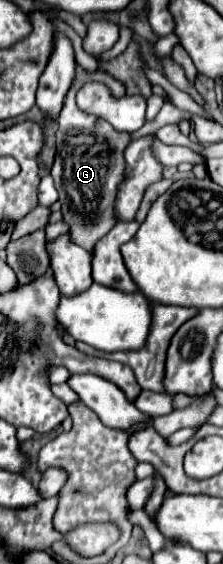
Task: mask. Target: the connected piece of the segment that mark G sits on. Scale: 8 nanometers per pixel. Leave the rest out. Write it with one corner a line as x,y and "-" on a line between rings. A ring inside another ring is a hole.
77,66
77,76
67,92
63,110
59,114
57,156
51,168
51,176
59,192
59,202
63,204
63,220
71,224
71,240
91,252
95,242
115,226
115,212
111,210
111,204
115,200
117,184
119,180
123,180
123,150
129,144
129,134
117,132
103,118
79,118
83,114
79,114
75,94
85,82
103,82
109,92
115,92
115,96
123,96
121,92
125,92
125,86
111,74
87,72

